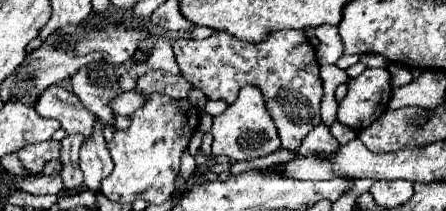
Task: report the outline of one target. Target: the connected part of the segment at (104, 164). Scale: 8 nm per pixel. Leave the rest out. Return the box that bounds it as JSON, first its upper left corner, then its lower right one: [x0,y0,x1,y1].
[80,120,114,192]

